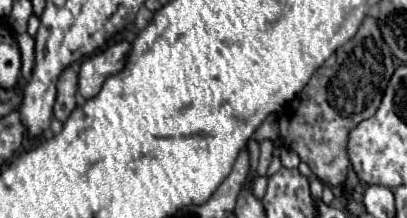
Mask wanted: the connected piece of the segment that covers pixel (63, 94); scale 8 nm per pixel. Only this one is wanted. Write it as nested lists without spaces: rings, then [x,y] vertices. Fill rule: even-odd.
[[[65,67],[65,71],[57,79],[57,101],[53,107],[53,117],[65,121],[75,109],[75,93],[77,93],[77,73],[73,67]]]

